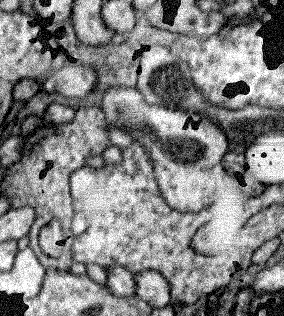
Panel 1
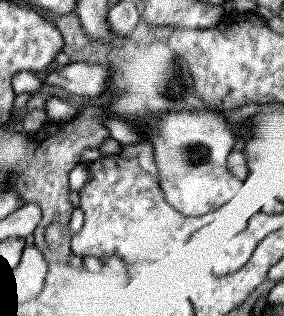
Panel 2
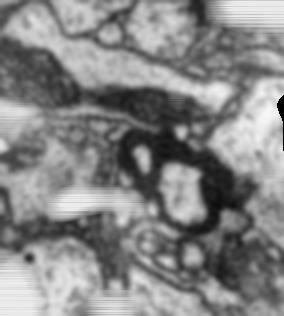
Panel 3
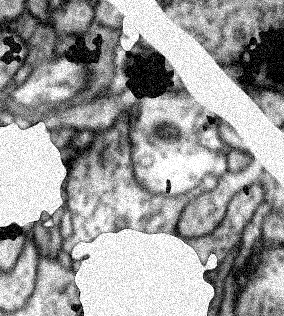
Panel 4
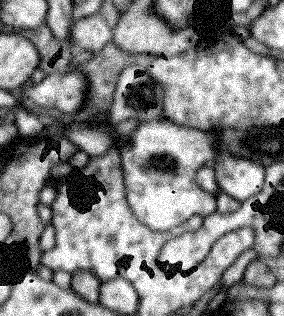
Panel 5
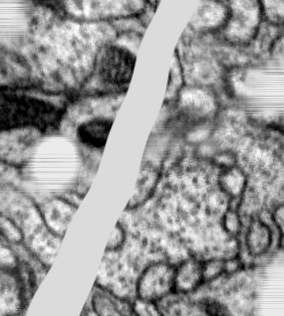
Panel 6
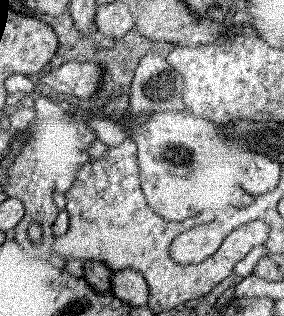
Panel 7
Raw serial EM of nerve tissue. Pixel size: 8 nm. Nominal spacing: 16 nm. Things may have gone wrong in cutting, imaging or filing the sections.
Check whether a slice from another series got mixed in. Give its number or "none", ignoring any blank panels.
3

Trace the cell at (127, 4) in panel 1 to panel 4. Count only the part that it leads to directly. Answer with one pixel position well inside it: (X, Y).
(75, 16)

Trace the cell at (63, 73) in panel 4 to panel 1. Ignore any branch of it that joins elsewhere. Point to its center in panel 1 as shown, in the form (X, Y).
(70, 81)

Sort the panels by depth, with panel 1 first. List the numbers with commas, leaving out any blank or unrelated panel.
1, 6, 2, 7, 5, 4

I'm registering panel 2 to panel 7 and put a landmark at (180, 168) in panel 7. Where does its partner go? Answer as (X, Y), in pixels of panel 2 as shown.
(199, 167)

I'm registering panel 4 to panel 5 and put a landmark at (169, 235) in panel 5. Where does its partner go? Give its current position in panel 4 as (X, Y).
(189, 197)

